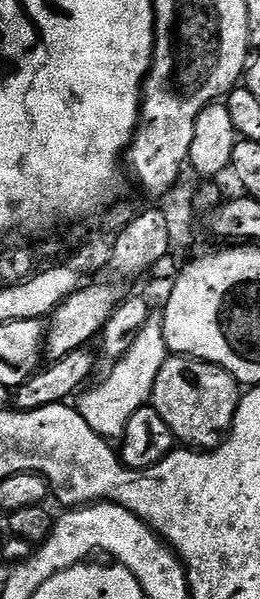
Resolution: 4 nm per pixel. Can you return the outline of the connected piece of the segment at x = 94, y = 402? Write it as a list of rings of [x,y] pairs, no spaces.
[[[149,315],[146,326],[138,332],[138,338],[134,338],[134,346],[130,346],[130,350],[111,365],[112,373],[101,384],[93,383],[87,390],[81,391],[74,407],[98,435],[109,442],[119,441],[126,430],[126,422],[134,418],[134,410],[145,407],[151,401],[158,370],[162,370],[162,362],[166,362],[169,355],[163,315]]]

